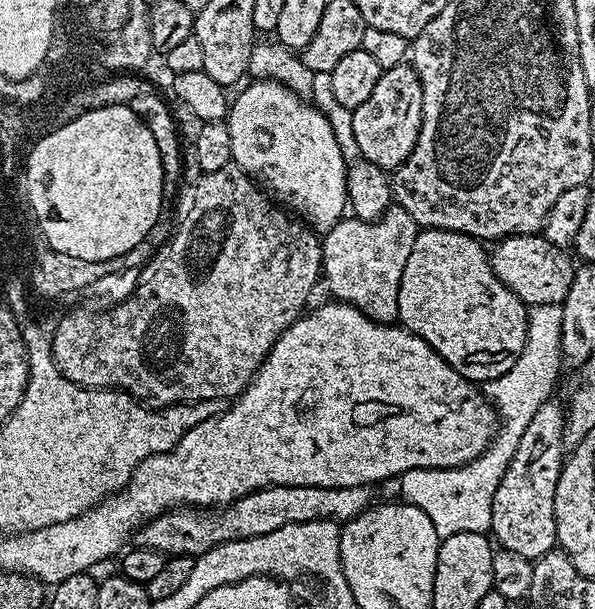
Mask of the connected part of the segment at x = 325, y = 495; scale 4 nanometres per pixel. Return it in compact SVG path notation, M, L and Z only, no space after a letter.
M270 486L269 488L259 488L242 498L238 498L233 504L211 510L197 510L192 506L169 508L168 511L161 513L160 516L155 516L148 521L143 528L136 532L134 540L137 545L163 552L165 557L190 556L195 558L222 542L258 538L262 534L270 534L270 530L282 530L282 526L290 526L298 522L314 522L315 520L347 522L354 519L358 513L363 512L365 508L373 503L372 492L373 489L368 486L346 486L345 488Z

